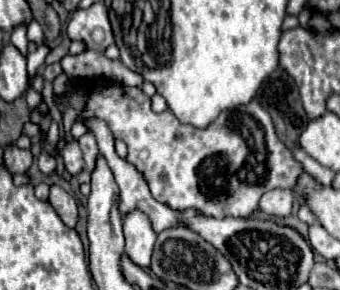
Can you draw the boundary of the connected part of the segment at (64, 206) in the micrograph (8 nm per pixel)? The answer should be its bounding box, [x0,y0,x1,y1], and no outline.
[48,185,78,228]

